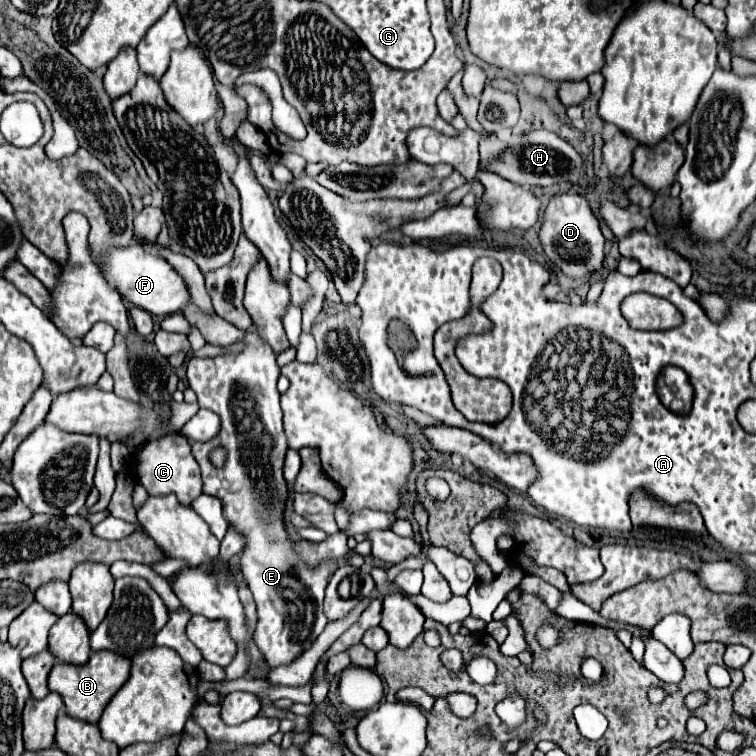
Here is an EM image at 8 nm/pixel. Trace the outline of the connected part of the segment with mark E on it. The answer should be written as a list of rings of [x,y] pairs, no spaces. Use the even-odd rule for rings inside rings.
[[[255,328],[247,330],[241,342],[243,342],[241,352],[225,352],[213,358],[189,360],[189,366],[187,366],[189,388],[197,394],[201,408],[213,410],[221,418],[219,434],[207,442],[195,442],[193,456],[197,464],[201,466],[203,492],[221,500],[223,516],[229,528],[241,530],[241,536],[245,536],[245,548],[241,550],[239,568],[241,568],[243,580],[247,582],[257,602],[259,622],[255,630],[255,644],[261,648],[261,654],[265,656],[269,666],[275,668],[275,666],[293,662],[323,632],[327,624],[327,618],[323,614],[325,588],[327,588],[329,576],[337,570],[337,564],[319,564],[317,568],[305,568],[305,564],[297,560],[297,552],[293,552],[293,540],[289,538],[285,530],[285,522],[283,522],[283,510],[289,496],[287,482],[283,478],[283,462],[285,462],[285,452],[289,450],[289,446],[283,432],[279,392],[277,392],[277,378],[281,374],[281,368],[275,362],[277,354],[265,340],[261,340]],[[217,444],[225,446],[229,452],[227,468],[223,466],[219,470],[213,468],[209,462],[209,450],[213,450]]]

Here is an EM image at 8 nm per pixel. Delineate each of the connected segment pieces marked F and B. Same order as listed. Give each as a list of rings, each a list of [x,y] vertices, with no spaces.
[[[133,244],[131,248],[111,248],[103,256],[101,272],[127,302],[147,310],[149,314],[169,316],[181,312],[189,304],[189,288],[185,288],[185,280],[177,276],[167,260],[161,260],[161,256],[157,256],[155,252],[147,252],[137,244]]]
[[[101,650],[101,652],[91,654],[89,662],[83,666],[55,664],[55,668],[49,672],[49,690],[57,692],[63,698],[65,712],[71,718],[97,724],[107,702],[115,696],[115,692],[129,678],[129,670],[131,670],[131,662],[127,658],[115,656],[113,652],[107,652],[107,650]]]

